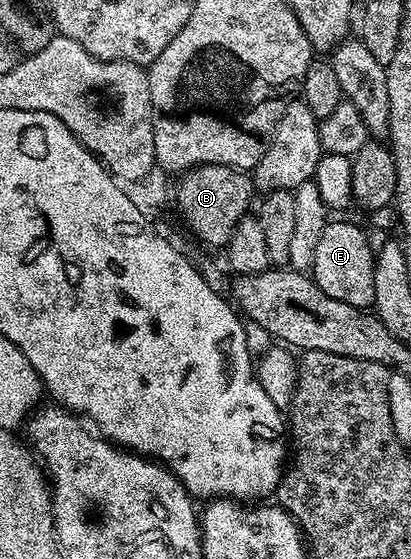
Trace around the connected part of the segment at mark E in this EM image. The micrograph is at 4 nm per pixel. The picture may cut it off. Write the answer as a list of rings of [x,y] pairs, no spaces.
[[[329,221],[324,229],[315,235],[318,248],[314,248],[314,260],[310,267],[313,282],[326,292],[326,296],[334,296],[342,304],[350,304],[361,308],[372,306],[374,300],[374,249],[368,242],[368,234],[360,231],[352,222]]]

